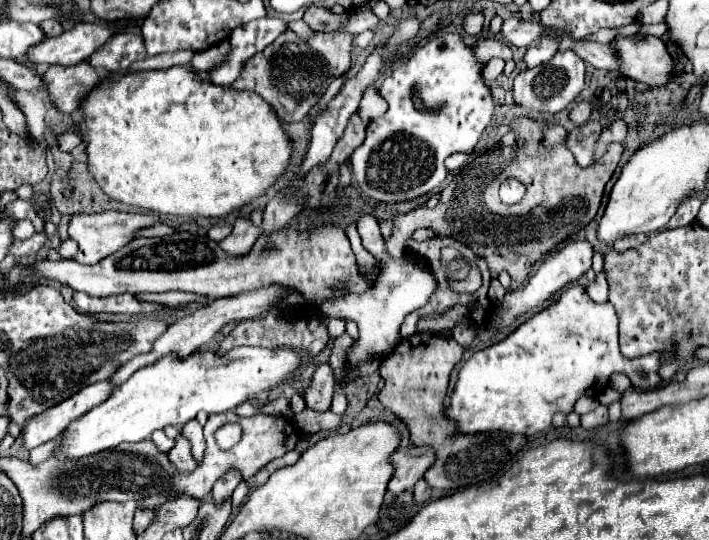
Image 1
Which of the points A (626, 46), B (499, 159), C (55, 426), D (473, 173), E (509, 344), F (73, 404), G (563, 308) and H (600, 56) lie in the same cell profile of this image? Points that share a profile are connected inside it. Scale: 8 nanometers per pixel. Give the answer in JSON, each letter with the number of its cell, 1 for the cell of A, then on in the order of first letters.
{"A":1,"B":2,"C":3,"D":2,"E":4,"F":3,"G":4,"H":5}

